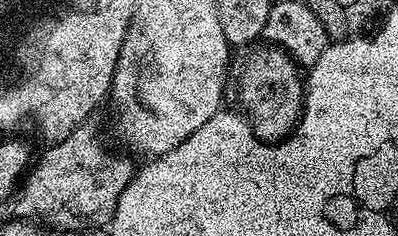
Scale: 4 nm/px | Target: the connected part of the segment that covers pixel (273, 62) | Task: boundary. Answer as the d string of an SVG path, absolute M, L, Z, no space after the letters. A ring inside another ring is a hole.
M272 45L254 46L249 53L242 61L241 68L235 71L237 99L242 107L240 110L252 125L257 138L280 141L293 134L301 118L307 90L302 68L286 51Z

